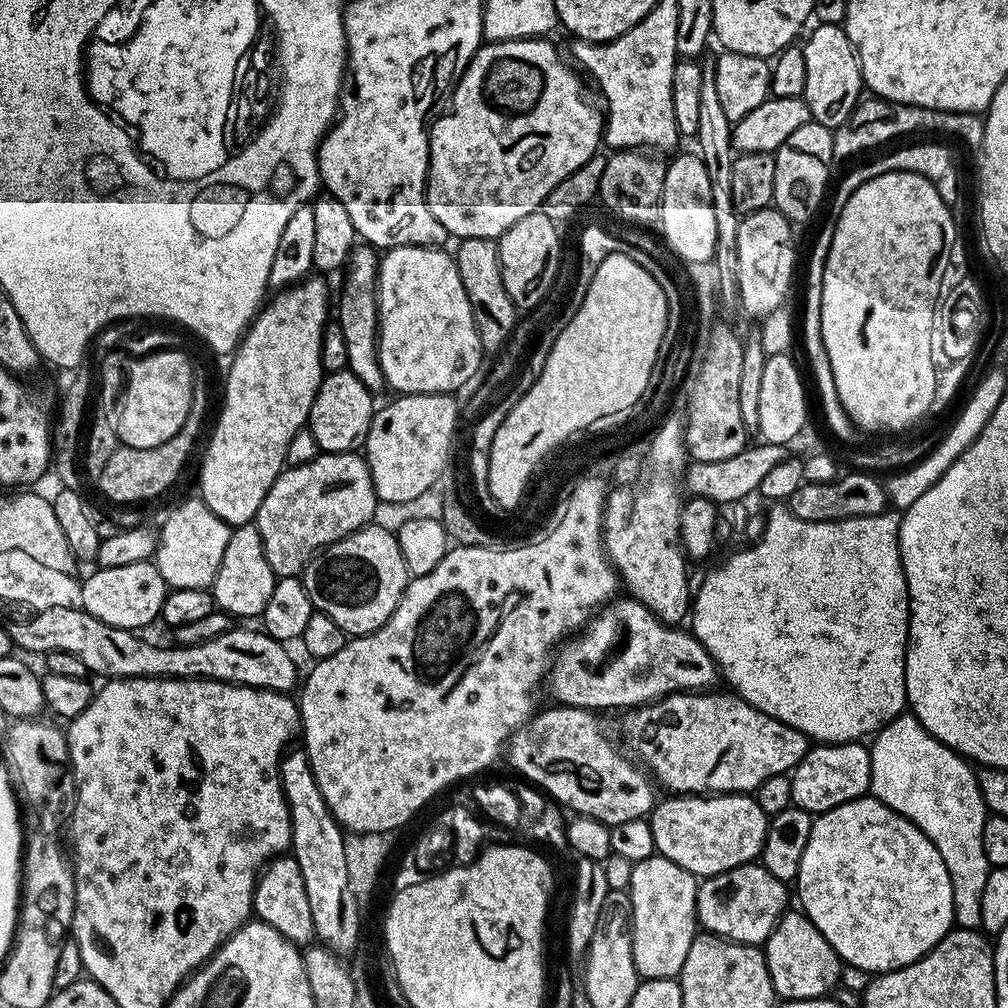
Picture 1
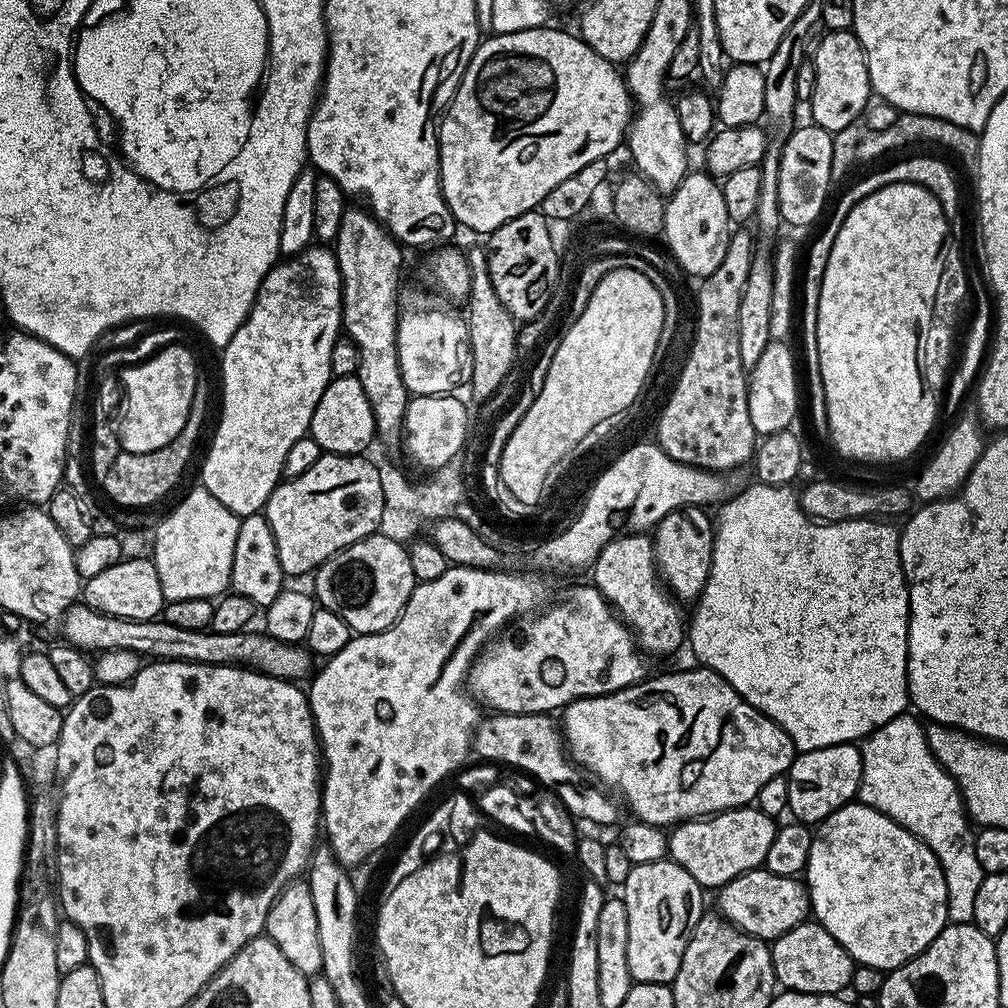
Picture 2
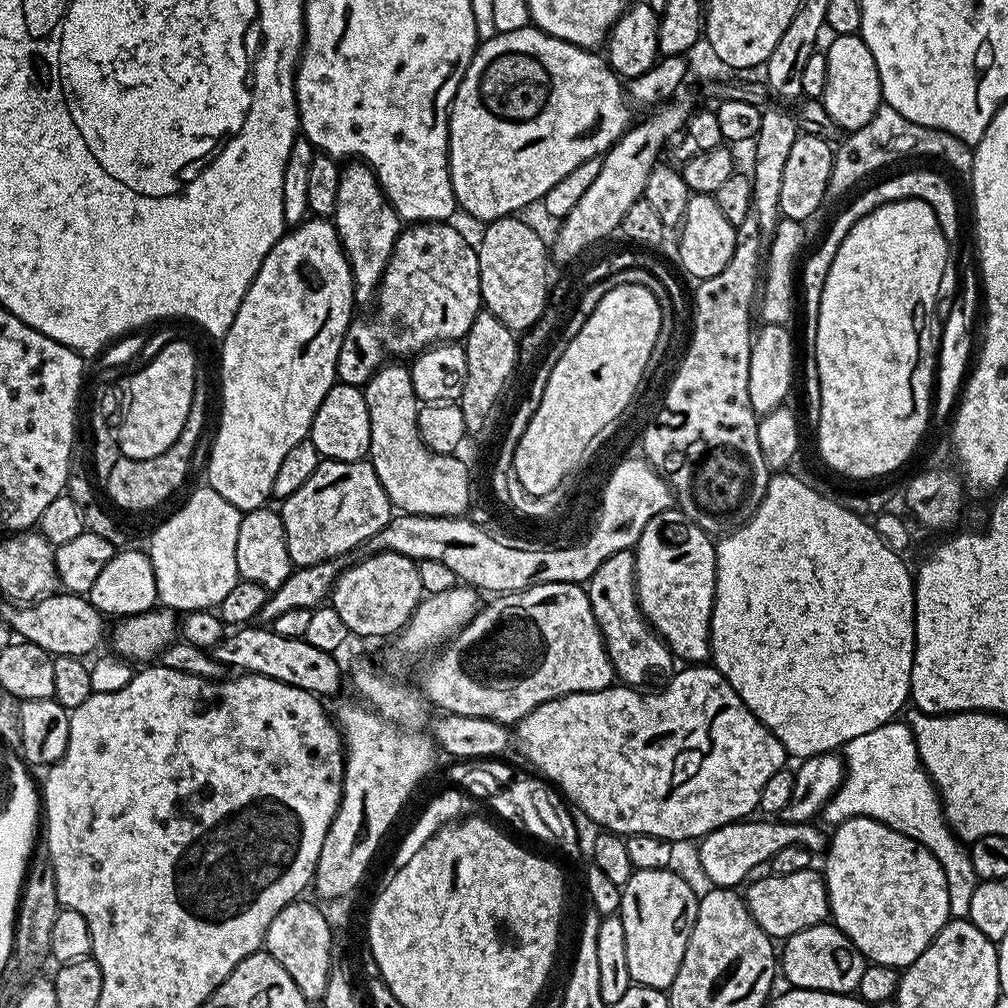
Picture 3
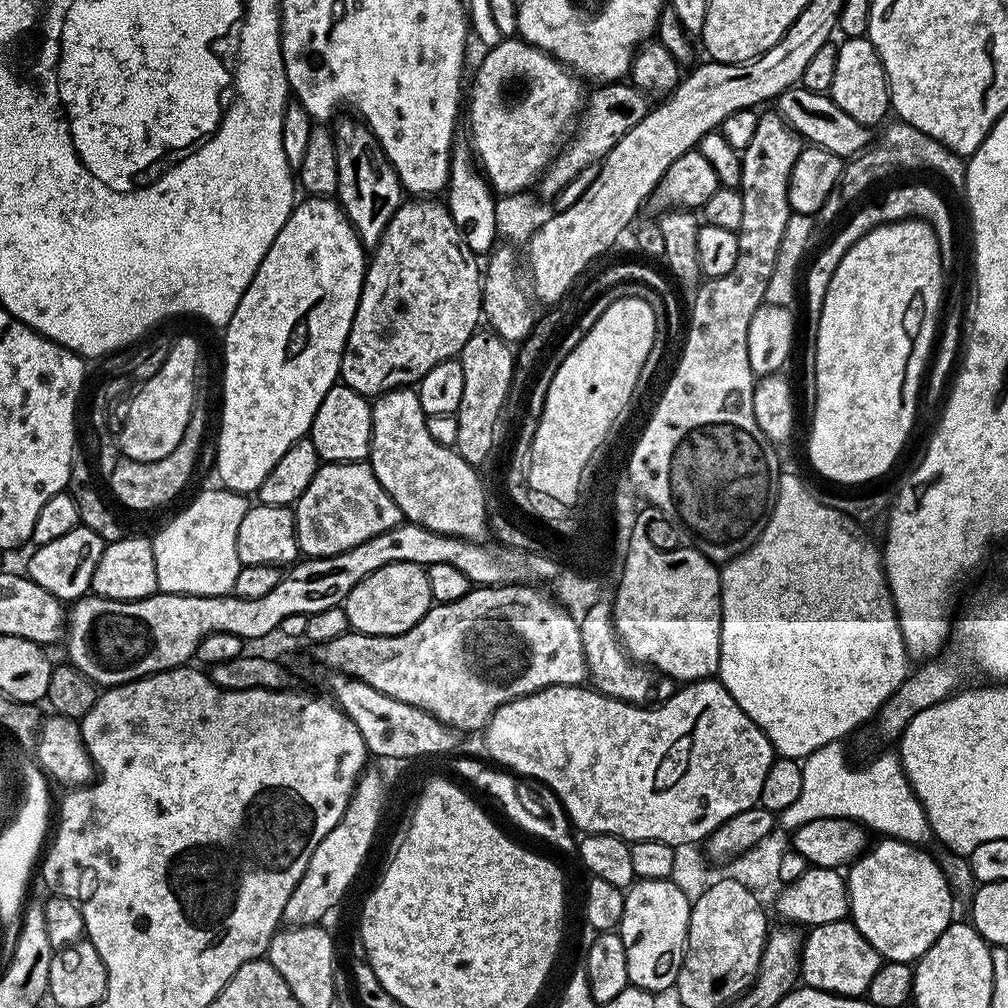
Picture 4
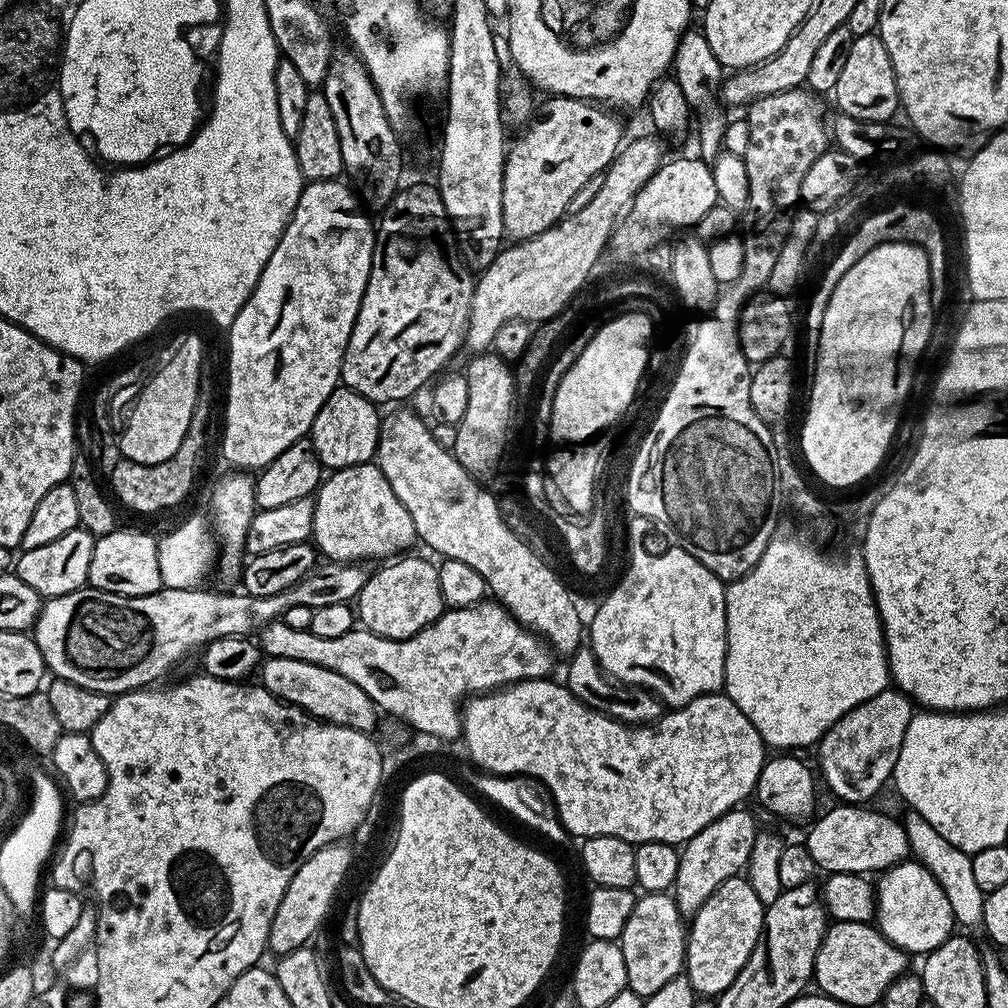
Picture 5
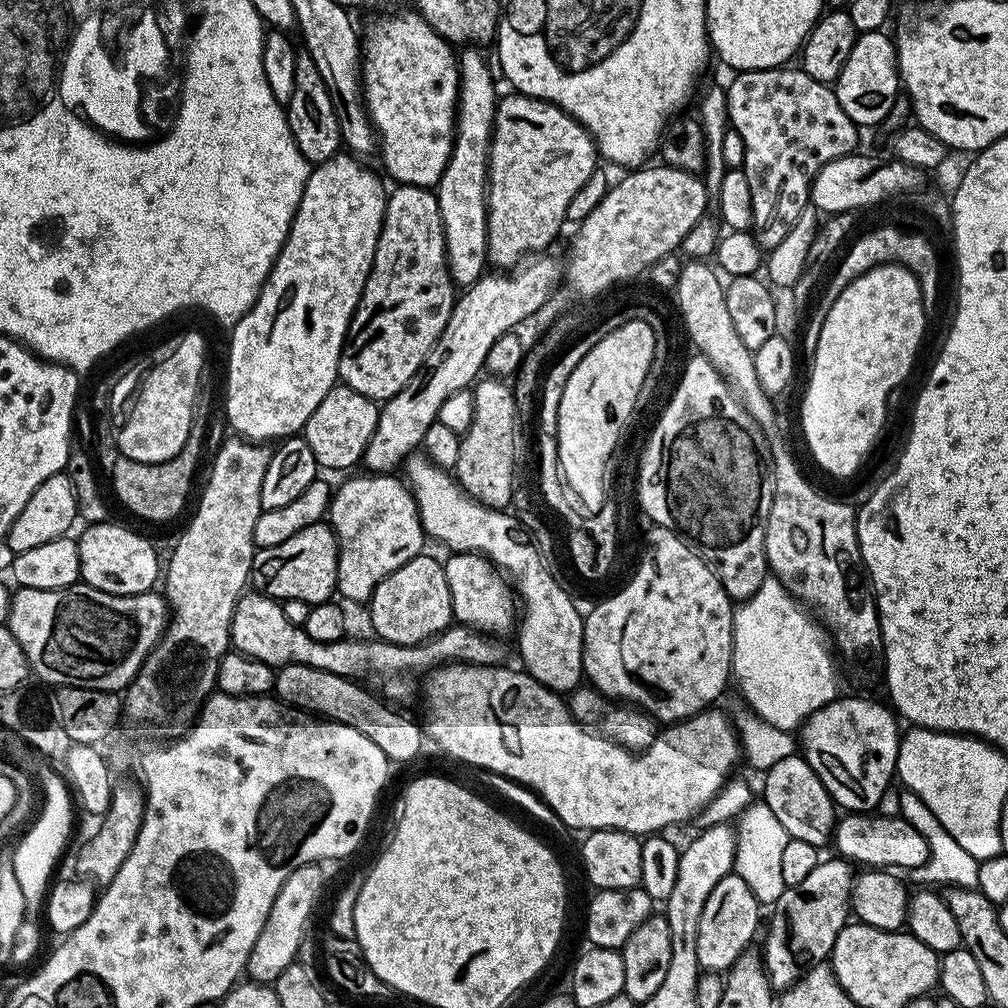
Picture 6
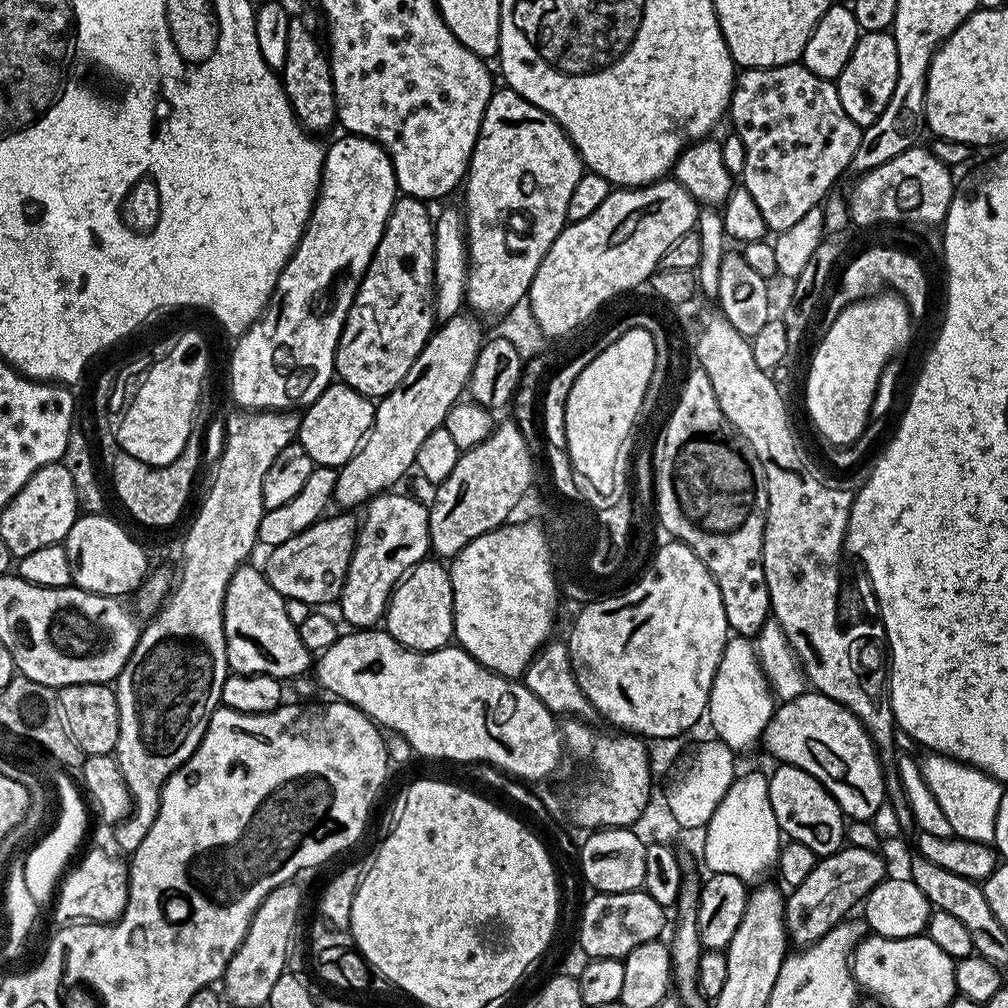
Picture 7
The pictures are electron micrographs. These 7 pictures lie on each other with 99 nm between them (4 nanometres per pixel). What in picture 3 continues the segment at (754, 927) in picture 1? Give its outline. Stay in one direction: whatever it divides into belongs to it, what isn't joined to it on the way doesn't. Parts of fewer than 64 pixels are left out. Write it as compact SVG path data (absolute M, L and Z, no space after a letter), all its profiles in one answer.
M815 867L798 870L798 874L782 874L773 876L765 874L761 880L756 880L752 885L747 885L746 899L748 909L762 926L766 935L783 942L789 936L798 934L798 930L806 930L815 924L823 924L829 919L828 887L824 885L824 877Z

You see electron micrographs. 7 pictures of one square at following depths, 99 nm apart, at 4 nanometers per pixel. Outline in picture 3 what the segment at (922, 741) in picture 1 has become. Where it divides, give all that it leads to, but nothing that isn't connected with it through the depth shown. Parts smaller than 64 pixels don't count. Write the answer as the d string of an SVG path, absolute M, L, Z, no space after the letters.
M895 719L878 726L878 730L870 730L870 734L850 738L842 749L842 759L844 780L823 807L823 823L835 826L852 816L865 816L890 826L890 830L898 830L898 834L906 834L906 838L917 840L923 848L930 850L930 854L934 854L942 866L942 874L946 874L949 913L956 918L967 917L970 898L974 898L978 883L972 853L948 825L940 795L922 766L914 734L907 723Z

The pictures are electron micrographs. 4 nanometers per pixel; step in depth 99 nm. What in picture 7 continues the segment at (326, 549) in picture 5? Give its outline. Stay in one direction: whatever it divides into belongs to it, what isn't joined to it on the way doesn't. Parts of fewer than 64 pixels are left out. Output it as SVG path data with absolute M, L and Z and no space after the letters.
M399 491L372 497L363 509L364 520L359 521L356 545L350 558L344 589L338 609L344 615L343 623L353 629L379 625L388 609L388 599L396 585L407 576L415 564L429 555L427 503L419 504L412 496L399 496Z

